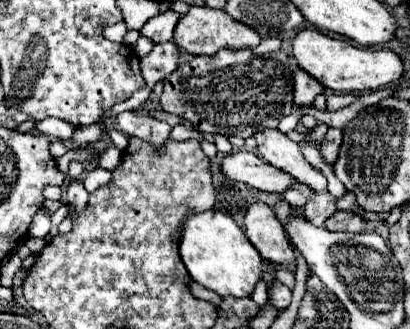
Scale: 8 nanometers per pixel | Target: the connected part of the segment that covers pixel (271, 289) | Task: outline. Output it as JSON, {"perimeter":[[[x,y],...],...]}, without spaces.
{"perimeter":[[[273,281],[267,285],[267,295],[269,295],[269,303],[275,307],[275,309],[285,309],[289,307],[289,301],[291,301],[291,291],[279,283],[279,281]]]}

